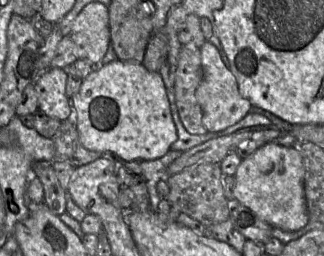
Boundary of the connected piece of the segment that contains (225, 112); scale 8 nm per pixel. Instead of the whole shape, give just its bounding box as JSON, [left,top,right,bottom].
[196,41,253,132]

